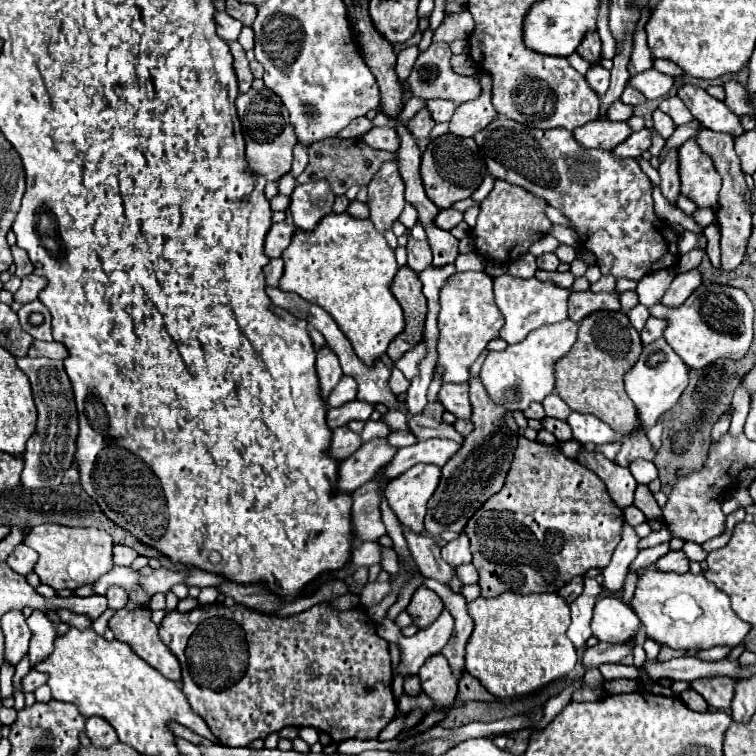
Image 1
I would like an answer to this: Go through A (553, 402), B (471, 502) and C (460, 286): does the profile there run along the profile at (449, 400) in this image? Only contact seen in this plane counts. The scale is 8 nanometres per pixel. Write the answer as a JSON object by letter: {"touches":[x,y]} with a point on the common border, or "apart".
{"A":"apart","B":{"touches":[469,399]},"C":{"touches":[454,382]}}

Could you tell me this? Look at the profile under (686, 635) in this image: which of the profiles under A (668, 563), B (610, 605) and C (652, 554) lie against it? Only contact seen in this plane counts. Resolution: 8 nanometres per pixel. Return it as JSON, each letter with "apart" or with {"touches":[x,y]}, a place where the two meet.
{"A":{"touches":[670,572]},"B":{"touches":[637,616]},"C":{"touches":[645,570]}}

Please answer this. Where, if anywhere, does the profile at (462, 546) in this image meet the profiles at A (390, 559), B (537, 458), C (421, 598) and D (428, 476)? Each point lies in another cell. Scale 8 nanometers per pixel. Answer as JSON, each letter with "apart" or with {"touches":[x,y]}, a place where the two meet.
{"A":"apart","B":{"touches":[469,546]},"C":"apart","D":"apart"}

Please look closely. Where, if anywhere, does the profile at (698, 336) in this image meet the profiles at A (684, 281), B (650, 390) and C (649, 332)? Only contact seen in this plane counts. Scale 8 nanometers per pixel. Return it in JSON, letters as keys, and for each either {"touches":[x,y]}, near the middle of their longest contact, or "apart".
{"A":{"touches":[684,301]},"B":{"touches":[675,352]},"C":{"touches":[661,318]}}

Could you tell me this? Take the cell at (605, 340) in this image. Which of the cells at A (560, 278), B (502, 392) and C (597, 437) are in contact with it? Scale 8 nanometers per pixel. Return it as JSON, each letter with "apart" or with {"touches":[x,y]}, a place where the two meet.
{"A":"apart","B":{"touches":[564,355]},"C":{"touches":[603,421]}}

